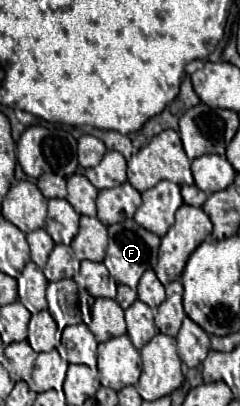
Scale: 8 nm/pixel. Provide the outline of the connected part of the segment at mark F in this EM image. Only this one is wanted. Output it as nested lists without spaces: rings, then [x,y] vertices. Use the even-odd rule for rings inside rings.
[[[124,220],[120,224],[108,226],[108,236],[110,236],[110,244],[106,250],[106,258],[104,264],[110,272],[110,276],[118,282],[118,284],[126,284],[132,290],[138,286],[140,276],[146,270],[156,268],[156,256],[158,256],[158,246],[160,246],[160,238],[152,232],[148,232],[146,228],[138,226],[134,220]]]

